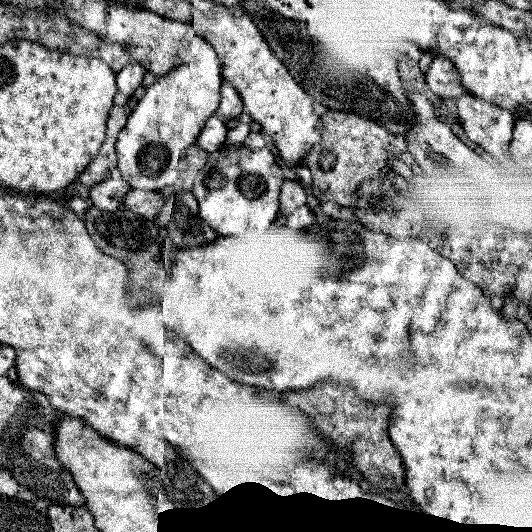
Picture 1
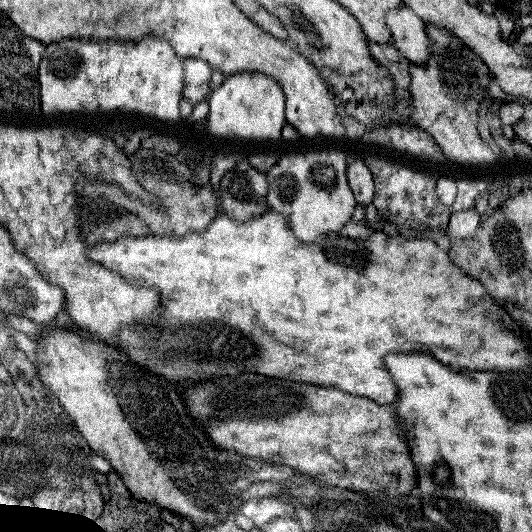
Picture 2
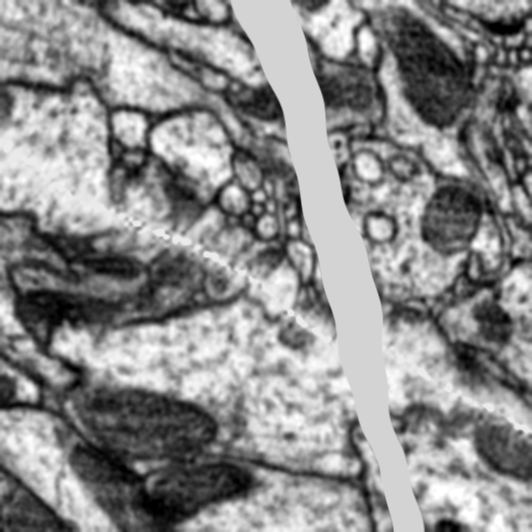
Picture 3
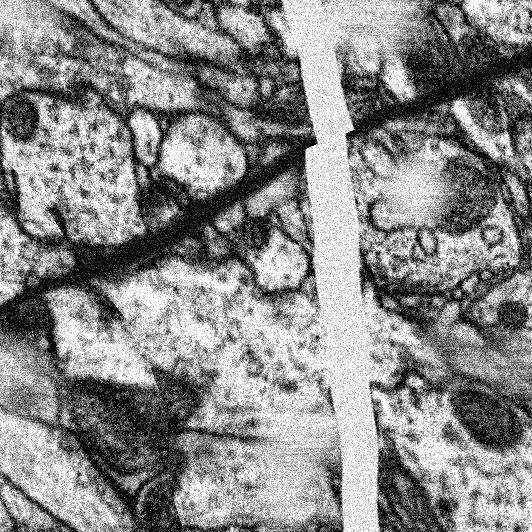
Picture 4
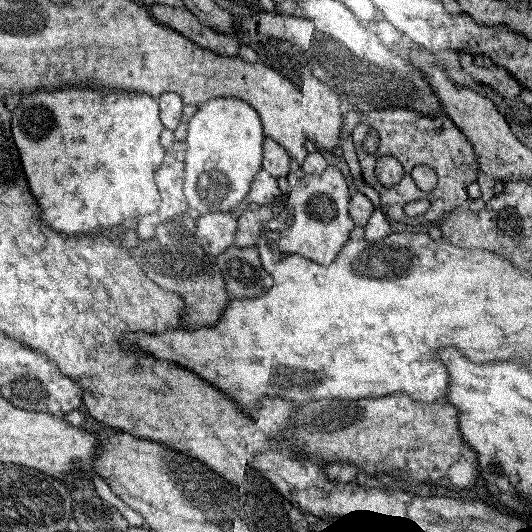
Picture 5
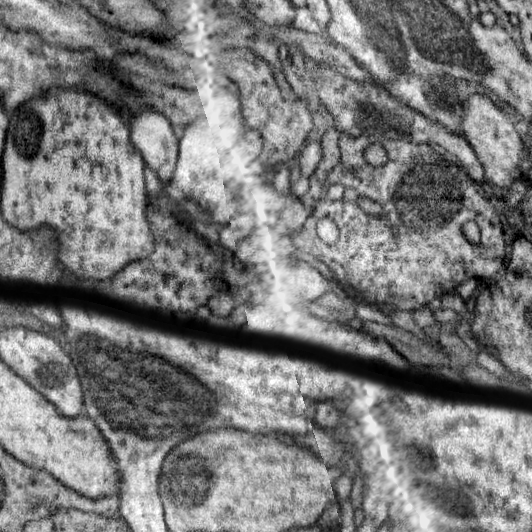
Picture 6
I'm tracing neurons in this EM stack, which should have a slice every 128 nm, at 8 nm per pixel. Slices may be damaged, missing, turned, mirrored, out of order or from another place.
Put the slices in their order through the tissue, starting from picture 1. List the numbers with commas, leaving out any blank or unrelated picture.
1, 5, 2, 3, 4, 6

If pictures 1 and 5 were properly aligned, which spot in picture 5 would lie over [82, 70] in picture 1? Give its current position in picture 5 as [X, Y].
[124, 112]

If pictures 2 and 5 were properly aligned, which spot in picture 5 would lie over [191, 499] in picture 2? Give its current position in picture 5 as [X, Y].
[252, 527]

